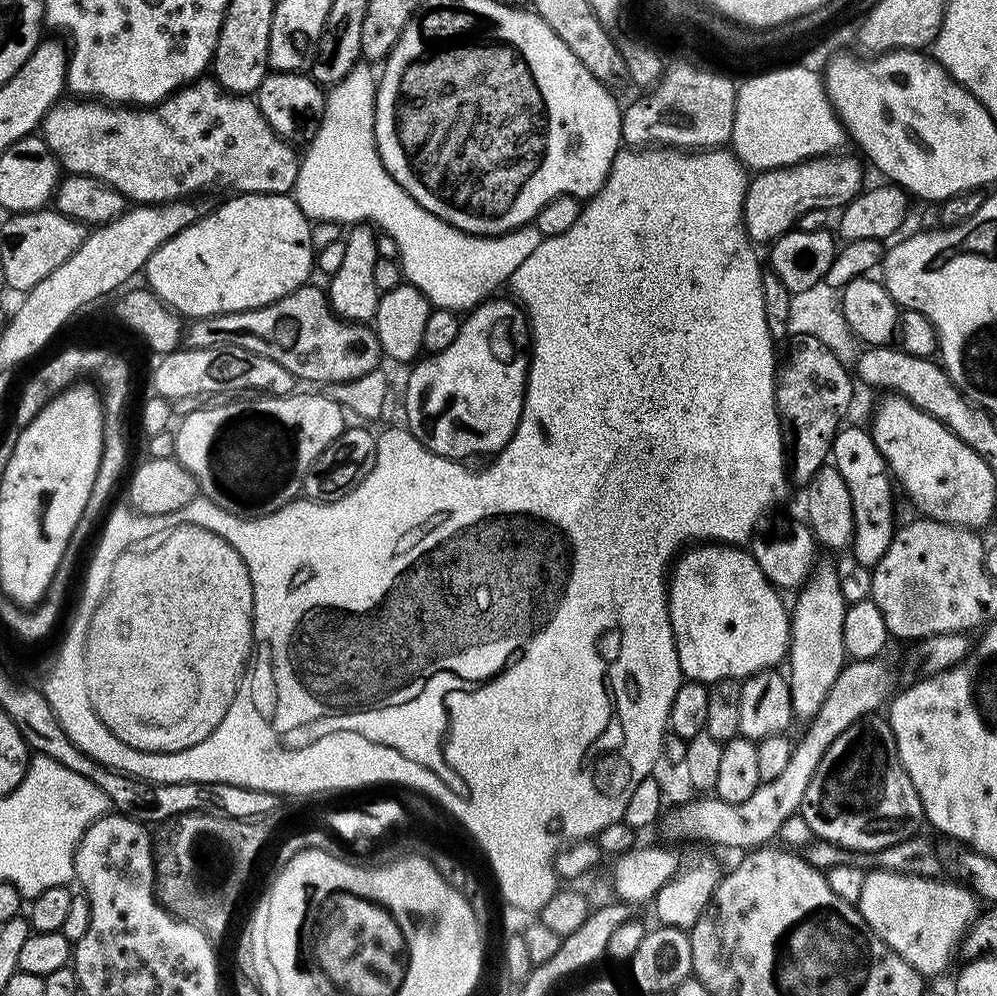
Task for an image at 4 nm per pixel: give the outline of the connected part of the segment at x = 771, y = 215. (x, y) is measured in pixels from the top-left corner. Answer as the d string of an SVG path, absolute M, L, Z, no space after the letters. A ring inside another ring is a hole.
M844 155L814 156L797 164L786 164L783 168L765 168L757 171L749 179L746 198L740 205L742 223L749 241L756 246L771 245L773 240L793 231L799 218L808 210L840 210L865 191L865 165L860 165L852 156Z

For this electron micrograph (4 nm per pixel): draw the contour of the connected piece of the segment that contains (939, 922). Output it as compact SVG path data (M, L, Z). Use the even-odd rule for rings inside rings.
M872 870L865 875L862 882L862 898L859 902L859 910L862 918L914 970L918 970L921 976L931 978L931 976L940 976L948 968L952 956L957 955L960 941L968 933L968 927L976 921L978 915L978 897L971 888L963 883L955 882L951 884L945 878L933 878L930 876L911 876L901 872L886 872L883 870Z

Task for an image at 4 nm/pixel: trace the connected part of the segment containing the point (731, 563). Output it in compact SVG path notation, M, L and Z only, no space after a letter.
M700 542L685 547L671 565L668 622L676 639L679 671L689 680L707 685L716 680L743 681L755 672L775 669L788 655L789 605L762 574L751 551L742 549Z

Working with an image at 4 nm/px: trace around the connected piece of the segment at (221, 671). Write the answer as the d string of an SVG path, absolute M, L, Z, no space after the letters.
M183 524L174 526L174 530L162 530L162 534L154 534L132 548L127 548L114 562L114 570L110 574L110 582L102 602L97 606L88 627L88 637L84 647L84 669L86 670L86 690L98 718L126 746L139 752L181 752L190 746L198 746L226 718L226 710L230 710L230 702L234 702L240 679L244 677L244 669L250 663L254 651L252 642L252 603L254 590L250 582L250 574L246 570L246 562L218 534L206 530L202 526Z

